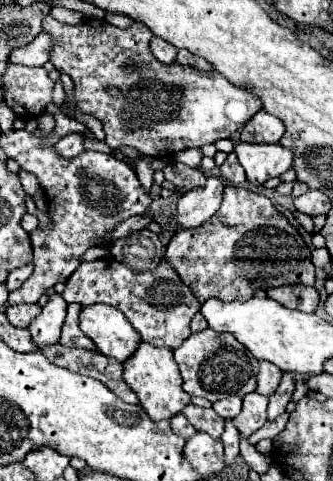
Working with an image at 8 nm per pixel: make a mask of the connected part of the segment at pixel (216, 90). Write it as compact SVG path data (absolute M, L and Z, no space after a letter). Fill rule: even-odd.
M45 16L43 32L53 38L49 60L59 72L67 72L75 84L73 94L69 96L71 104L85 114L101 120L105 128L105 144L109 148L131 146L145 156L165 158L171 152L181 152L195 146L215 144L221 138L231 138L237 130L249 122L253 114L261 110L261 102L249 94L249 90L241 90L233 86L219 72L199 72L191 66L181 64L161 64L153 58L149 50L151 30L139 22L133 22L129 28L111 26L105 20L87 20L77 26L61 24L53 16ZM107 88L123 88L119 94L109 94Z

